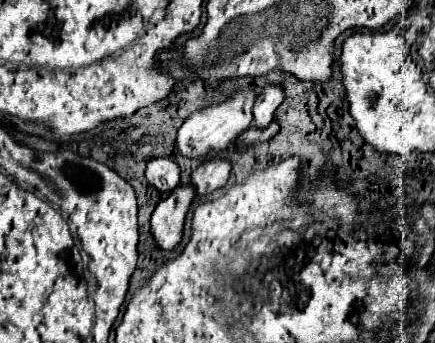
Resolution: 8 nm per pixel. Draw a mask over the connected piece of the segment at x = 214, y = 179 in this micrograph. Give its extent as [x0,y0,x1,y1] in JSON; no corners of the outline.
[192,160,230,196]

